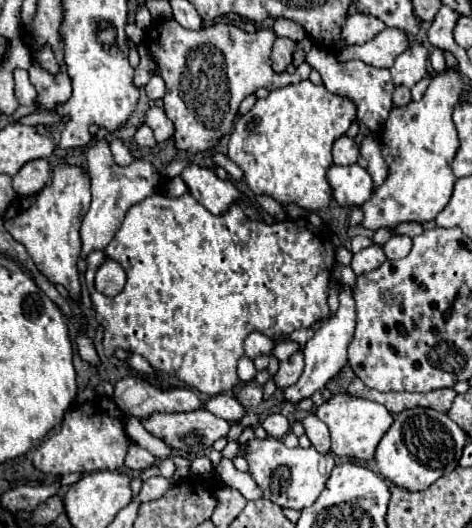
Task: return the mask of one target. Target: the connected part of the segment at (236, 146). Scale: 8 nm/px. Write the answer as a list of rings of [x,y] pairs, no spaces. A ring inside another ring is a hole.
[[[306,79],[306,81],[300,81],[300,83],[296,83],[296,85],[288,85],[288,87],[270,91],[270,95],[268,95],[266,99],[258,99],[256,105],[254,105],[248,113],[240,115],[240,117],[234,121],[234,129],[232,129],[232,135],[230,135],[230,141],[228,141],[228,157],[244,171],[244,181],[246,181],[246,185],[248,185],[254,193],[268,193],[272,199],[276,199],[276,201],[280,201],[280,203],[298,203],[298,205],[300,205],[302,209],[306,209],[306,211],[326,209],[328,203],[330,203],[330,199],[332,199],[332,187],[330,187],[328,177],[326,177],[328,169],[332,167],[332,143],[334,143],[338,137],[342,137],[342,135],[350,129],[350,125],[352,125],[354,121],[356,121],[356,103],[354,103],[354,101],[350,101],[350,99],[346,99],[346,97],[340,97],[340,95],[334,95],[334,93],[326,91],[324,85],[314,85],[312,81]]]

